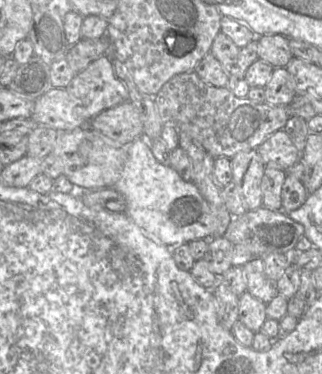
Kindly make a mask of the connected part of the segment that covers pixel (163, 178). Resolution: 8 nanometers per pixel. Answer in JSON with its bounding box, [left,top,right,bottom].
[113,137,216,248]

